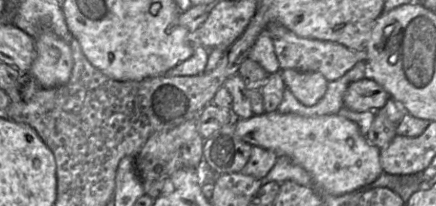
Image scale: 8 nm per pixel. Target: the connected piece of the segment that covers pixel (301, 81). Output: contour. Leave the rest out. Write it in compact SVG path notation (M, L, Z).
M281 69L285 87L304 106L314 106L325 94L328 81L318 72Z

